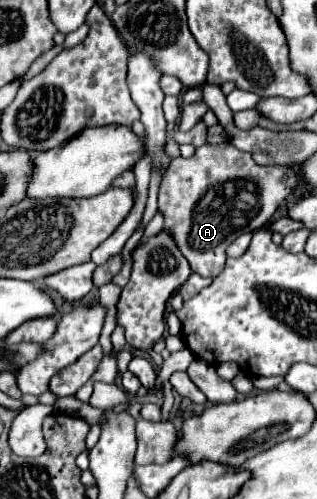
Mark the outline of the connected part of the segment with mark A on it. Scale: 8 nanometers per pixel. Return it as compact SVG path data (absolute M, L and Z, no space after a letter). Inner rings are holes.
M231 143L205 144L195 150L189 161L171 161L171 169L167 169L159 189L159 209L165 215L165 231L173 233L191 269L203 277L217 277L225 267L225 249L241 233L251 233L263 227L275 209L285 201L285 197L299 187L299 183L301 175L295 167L257 165L249 153L239 151Z

